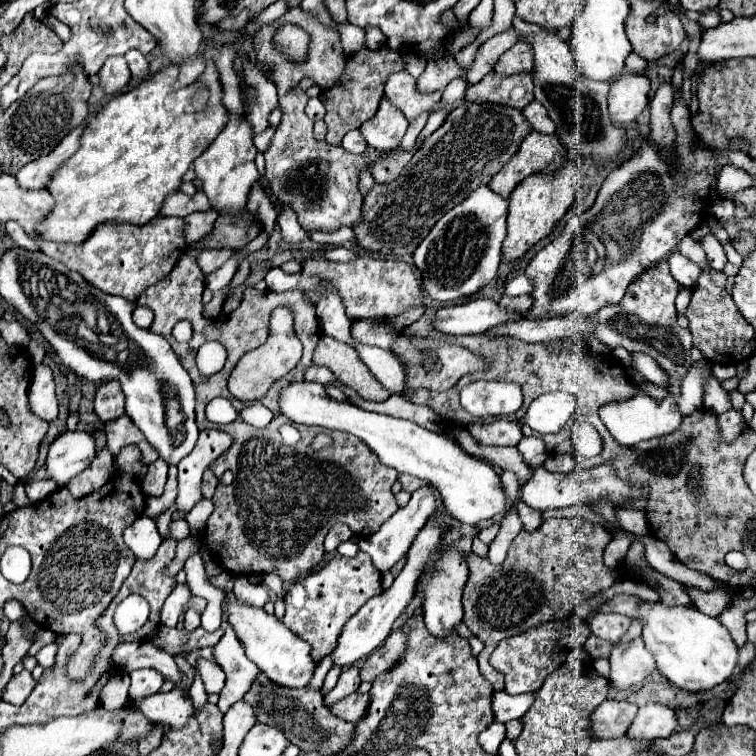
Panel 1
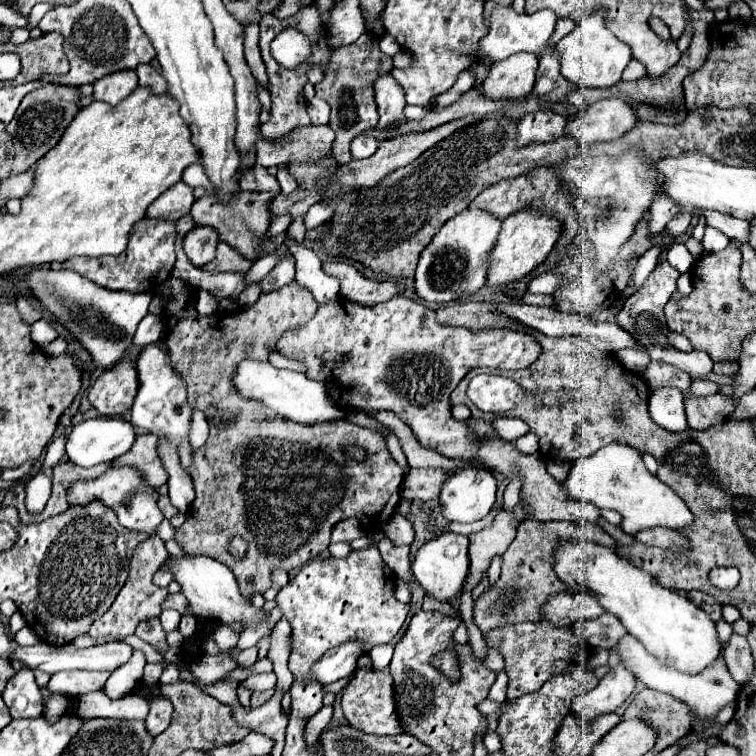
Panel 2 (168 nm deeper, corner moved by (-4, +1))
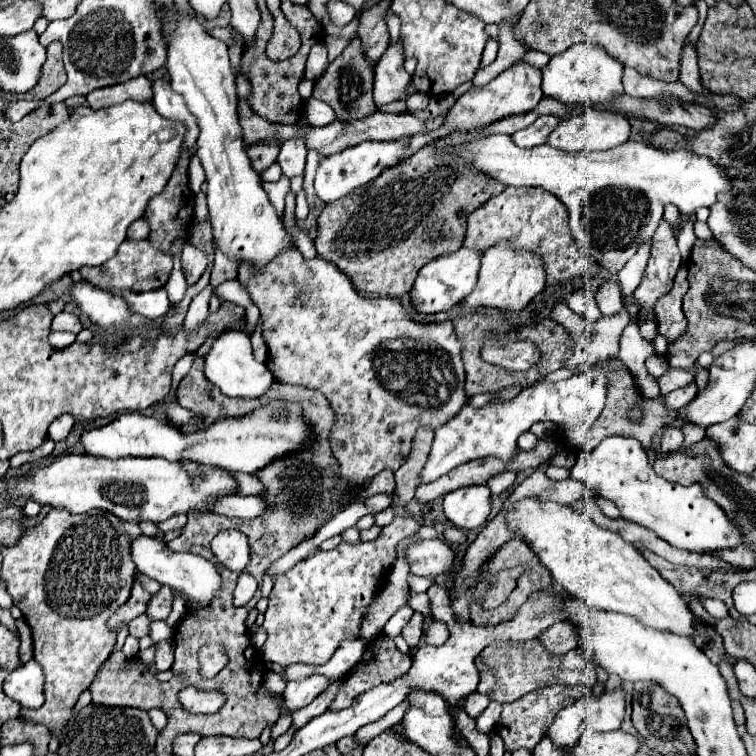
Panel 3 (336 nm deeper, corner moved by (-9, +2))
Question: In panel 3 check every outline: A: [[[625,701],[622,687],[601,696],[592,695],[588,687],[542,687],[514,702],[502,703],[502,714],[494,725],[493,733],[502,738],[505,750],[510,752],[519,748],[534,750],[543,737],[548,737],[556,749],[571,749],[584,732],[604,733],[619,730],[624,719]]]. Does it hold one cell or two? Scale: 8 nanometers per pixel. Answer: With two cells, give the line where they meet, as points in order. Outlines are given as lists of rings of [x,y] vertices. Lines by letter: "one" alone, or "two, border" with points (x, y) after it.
A: two, border (590, 694), (580, 697), (563, 708), (545, 730), (545, 736)

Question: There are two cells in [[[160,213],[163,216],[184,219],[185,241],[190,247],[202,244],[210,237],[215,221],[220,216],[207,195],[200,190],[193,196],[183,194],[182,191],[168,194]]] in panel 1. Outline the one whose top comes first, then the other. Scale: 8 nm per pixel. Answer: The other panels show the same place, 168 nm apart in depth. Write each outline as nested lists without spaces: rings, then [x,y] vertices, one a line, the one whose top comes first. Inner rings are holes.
[[[198,190],[193,196],[183,194],[182,191],[168,194],[168,197],[164,199],[161,208],[161,215],[167,217],[188,217],[193,213],[208,213],[208,211],[214,210],[213,205],[207,195]]]
[[[216,209],[208,213],[193,213],[185,217],[185,241],[190,247],[202,244],[207,237],[210,237],[212,230],[220,213]]]

